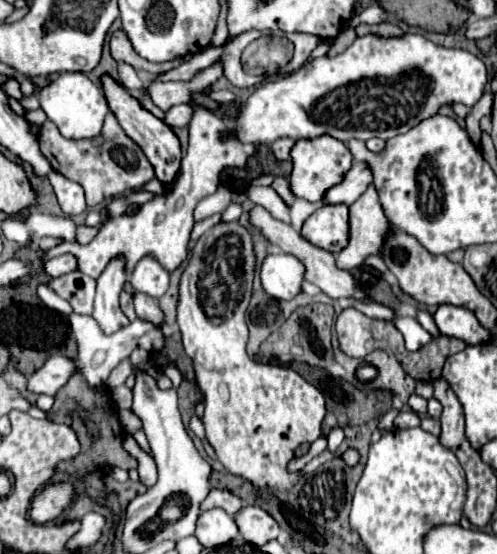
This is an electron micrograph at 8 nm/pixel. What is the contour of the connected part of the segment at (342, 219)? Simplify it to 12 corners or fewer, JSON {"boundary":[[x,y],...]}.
{"boundary":[[318,207],[302,237],[330,253],[348,245],[348,207]]}

